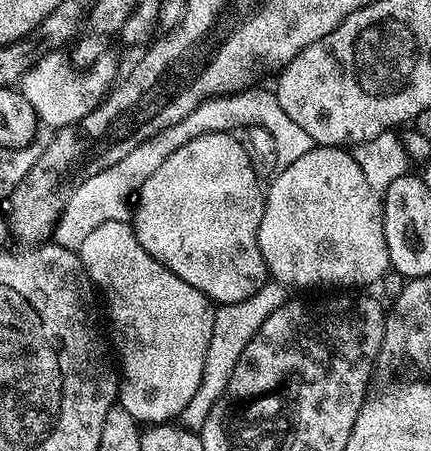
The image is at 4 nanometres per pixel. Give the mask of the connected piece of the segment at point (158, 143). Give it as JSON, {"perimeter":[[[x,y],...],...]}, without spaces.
{"perimeter":[[[247,88],[239,90],[237,94],[220,94],[211,101],[200,103],[176,124],[159,130],[151,138],[132,148],[132,152],[128,152],[124,160],[112,164],[112,168],[104,168],[83,178],[75,186],[72,196],[58,216],[53,241],[59,242],[64,248],[77,251],[84,244],[84,236],[88,236],[92,228],[108,224],[108,220],[124,222],[131,217],[132,199],[148,180],[148,176],[152,176],[152,172],[156,172],[156,168],[160,168],[160,164],[164,164],[164,160],[168,160],[168,156],[172,156],[176,148],[184,148],[184,144],[188,144],[188,140],[196,140],[196,136],[238,132],[248,126],[262,126],[268,136],[272,136],[272,141],[276,143],[276,164],[279,171],[288,168],[316,146],[312,136],[308,136],[308,132],[304,132],[304,128],[292,121],[284,108],[280,108],[277,93],[257,94],[254,88]]]}

